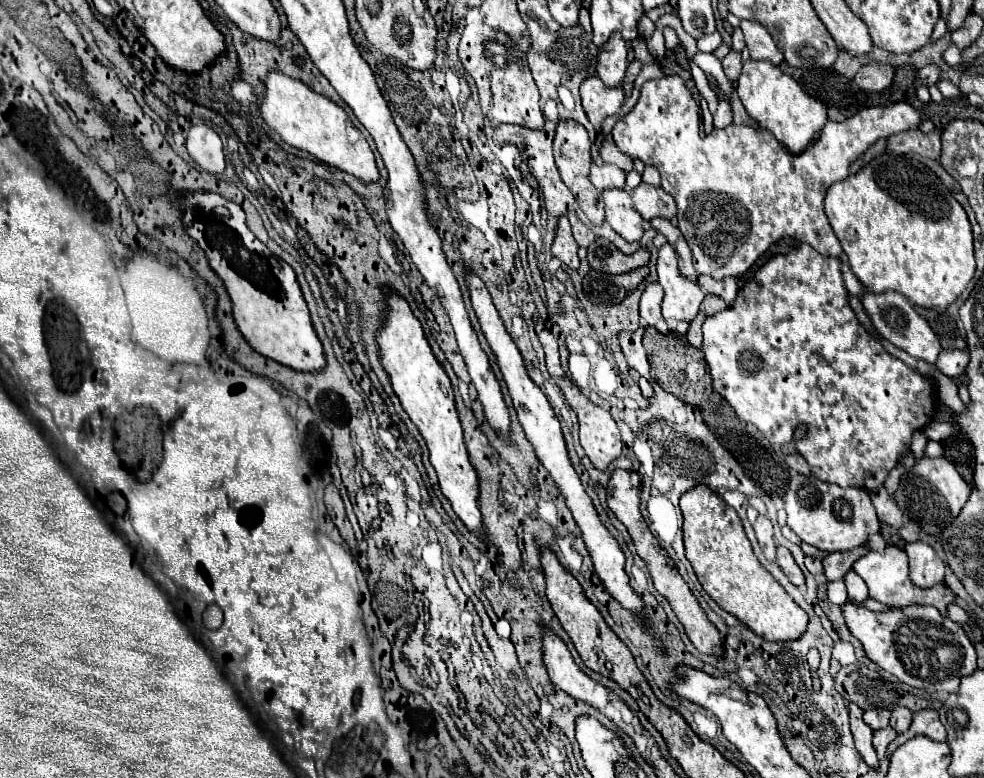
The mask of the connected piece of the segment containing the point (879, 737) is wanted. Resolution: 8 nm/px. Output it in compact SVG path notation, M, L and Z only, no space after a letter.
M886 727L886 729L880 729L880 731L874 731L874 747L878 751L878 755L884 755L890 747L890 743L896 739L896 731L892 727Z

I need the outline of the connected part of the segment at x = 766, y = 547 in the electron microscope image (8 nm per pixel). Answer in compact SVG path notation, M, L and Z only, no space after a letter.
M758 515L756 523L754 523L754 531L756 531L756 539L760 543L760 549L764 553L764 557L772 563L776 563L776 545L774 545L774 537L772 537L772 523L768 517Z

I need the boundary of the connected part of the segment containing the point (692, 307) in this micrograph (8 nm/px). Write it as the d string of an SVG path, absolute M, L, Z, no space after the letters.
M664 245L658 251L658 283L664 287L662 315L668 323L692 321L698 315L698 307L706 293L698 281L682 275L676 265L676 251L672 245Z

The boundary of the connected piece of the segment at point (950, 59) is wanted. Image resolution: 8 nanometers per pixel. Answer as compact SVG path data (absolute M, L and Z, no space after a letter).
M950 45L946 51L944 51L944 61L952 67L958 67L962 63L962 49L956 47L956 45Z

